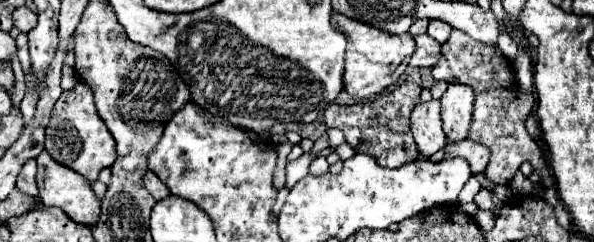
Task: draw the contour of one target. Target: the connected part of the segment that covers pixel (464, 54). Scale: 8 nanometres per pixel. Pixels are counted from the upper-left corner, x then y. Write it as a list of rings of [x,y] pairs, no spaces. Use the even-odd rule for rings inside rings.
[[[452,30],[450,38],[442,44],[440,60],[432,68],[432,76],[434,80],[460,82],[474,88],[476,100],[474,100],[474,114],[468,138],[482,142],[492,150],[492,158],[484,172],[492,182],[508,184],[514,178],[514,172],[520,168],[520,164],[524,160],[530,160],[534,170],[540,172],[542,184],[546,188],[556,184],[554,178],[550,178],[550,168],[542,166],[540,148],[530,138],[524,126],[524,120],[534,106],[534,98],[530,94],[522,94],[518,82],[510,74],[510,64],[506,64],[506,58],[498,48],[476,42],[474,38],[470,38],[460,30]]]

